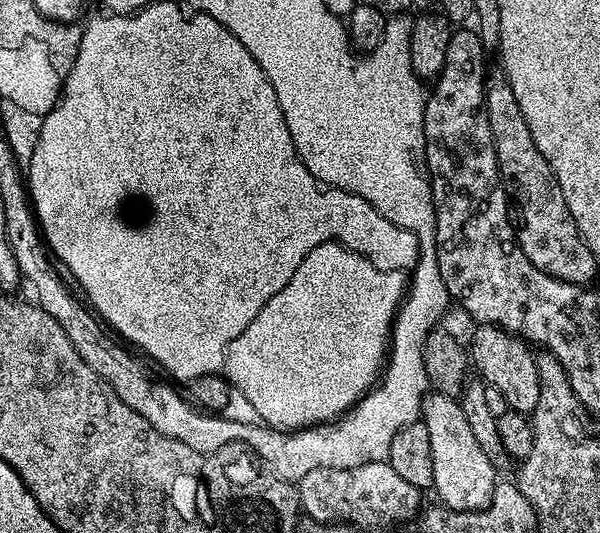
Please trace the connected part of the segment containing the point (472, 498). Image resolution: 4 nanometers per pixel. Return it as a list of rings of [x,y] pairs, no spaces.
[[[434,390],[428,391],[423,397],[421,423],[429,430],[429,444],[433,449],[433,492],[439,495],[438,503],[444,508],[462,512],[486,508],[495,492],[497,467],[473,438],[472,427],[465,418],[460,401]]]

